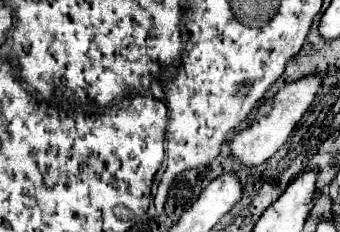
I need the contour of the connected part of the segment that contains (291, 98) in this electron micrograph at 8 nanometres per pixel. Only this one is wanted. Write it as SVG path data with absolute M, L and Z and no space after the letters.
M312 75L312 77L304 77L300 81L292 81L288 85L284 85L272 99L268 99L254 115L254 121L250 127L246 127L244 131L236 133L228 147L230 147L230 157L238 159L244 167L258 167L262 165L266 159L270 159L290 137L292 129L296 127L296 123L302 119L302 115L308 111L310 103L314 101L314 95L318 93L322 81L320 77Z

